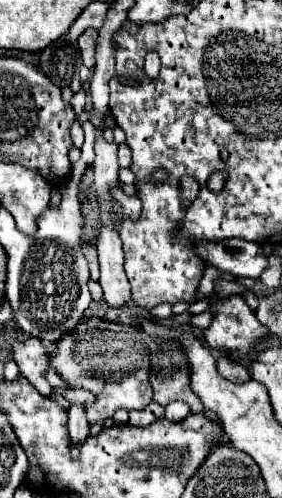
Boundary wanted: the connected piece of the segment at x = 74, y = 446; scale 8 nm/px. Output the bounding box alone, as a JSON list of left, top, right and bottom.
[69,404,89,458]

